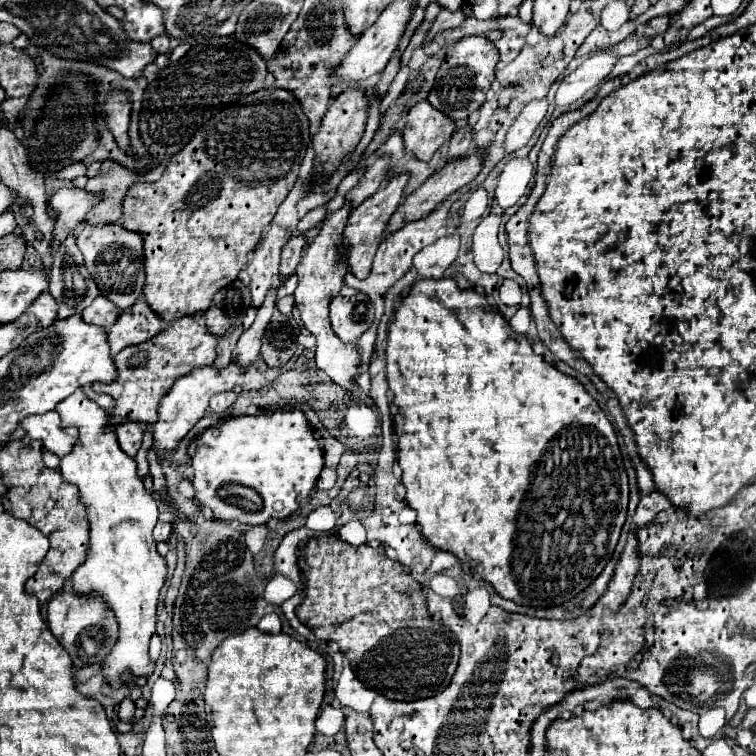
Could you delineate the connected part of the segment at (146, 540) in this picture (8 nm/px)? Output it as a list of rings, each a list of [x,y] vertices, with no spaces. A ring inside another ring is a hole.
[[[78,388],[78,392],[68,396],[66,400],[62,400],[56,406],[56,412],[62,416],[64,424],[74,424],[80,430],[78,444],[68,456],[60,460],[60,472],[64,480],[78,486],[80,500],[86,504],[86,510],[90,514],[88,560],[86,564],[76,568],[72,576],[72,592],[78,596],[96,594],[114,612],[118,620],[118,640],[112,652],[100,662],[100,674],[112,688],[124,688],[128,686],[124,672],[130,672],[132,678],[154,674],[154,662],[150,660],[148,644],[156,632],[156,608],[158,608],[160,590],[166,582],[166,560],[156,552],[156,540],[152,538],[154,524],[158,522],[158,504],[154,502],[152,494],[144,488],[142,480],[138,478],[134,458],[126,456],[120,450],[114,428],[106,428],[106,410],[102,410],[96,402],[88,400],[82,388]]]

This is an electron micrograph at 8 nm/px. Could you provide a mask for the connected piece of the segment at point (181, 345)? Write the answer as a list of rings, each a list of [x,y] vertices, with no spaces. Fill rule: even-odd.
[[[184,316],[166,326],[164,332],[158,332],[152,340],[128,346],[118,352],[112,360],[118,370],[118,376],[110,384],[94,382],[92,388],[98,394],[108,394],[114,398],[114,408],[108,412],[108,424],[118,426],[122,422],[144,422],[154,424],[158,420],[156,408],[162,394],[170,390],[174,380],[190,374],[194,368],[210,366],[216,356],[218,338],[208,334],[204,326],[200,326],[194,316]]]

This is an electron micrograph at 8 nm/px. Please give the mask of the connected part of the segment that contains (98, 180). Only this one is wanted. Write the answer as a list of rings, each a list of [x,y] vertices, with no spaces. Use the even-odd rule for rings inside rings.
[[[102,162],[100,174],[88,180],[86,192],[100,194],[102,200],[86,214],[84,222],[92,226],[100,224],[116,224],[122,218],[122,196],[126,194],[126,188],[134,184],[134,180],[142,180],[140,174],[134,174],[132,170],[116,164],[116,162]]]

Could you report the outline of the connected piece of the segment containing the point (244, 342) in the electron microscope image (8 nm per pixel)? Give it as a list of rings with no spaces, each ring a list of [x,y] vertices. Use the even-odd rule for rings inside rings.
[[[276,290],[266,296],[262,308],[256,314],[254,324],[240,336],[240,340],[238,340],[236,348],[234,348],[234,354],[232,354],[232,360],[238,366],[248,368],[258,358],[260,344],[262,344],[262,334],[264,334],[264,328],[266,328],[266,324],[268,324],[274,310],[276,310]]]

